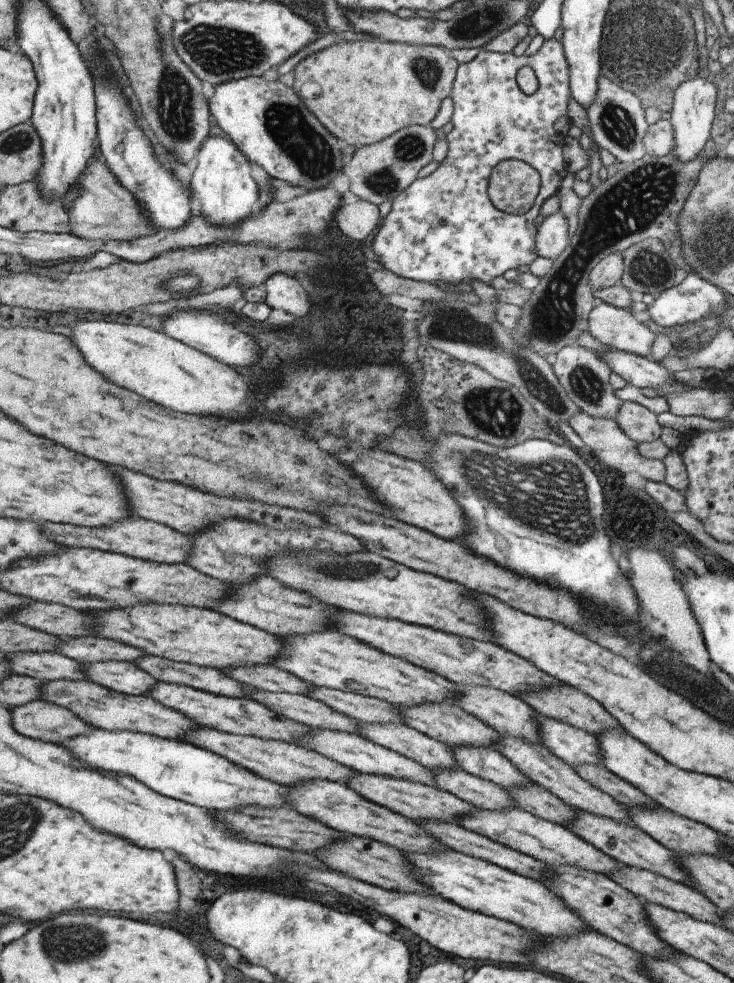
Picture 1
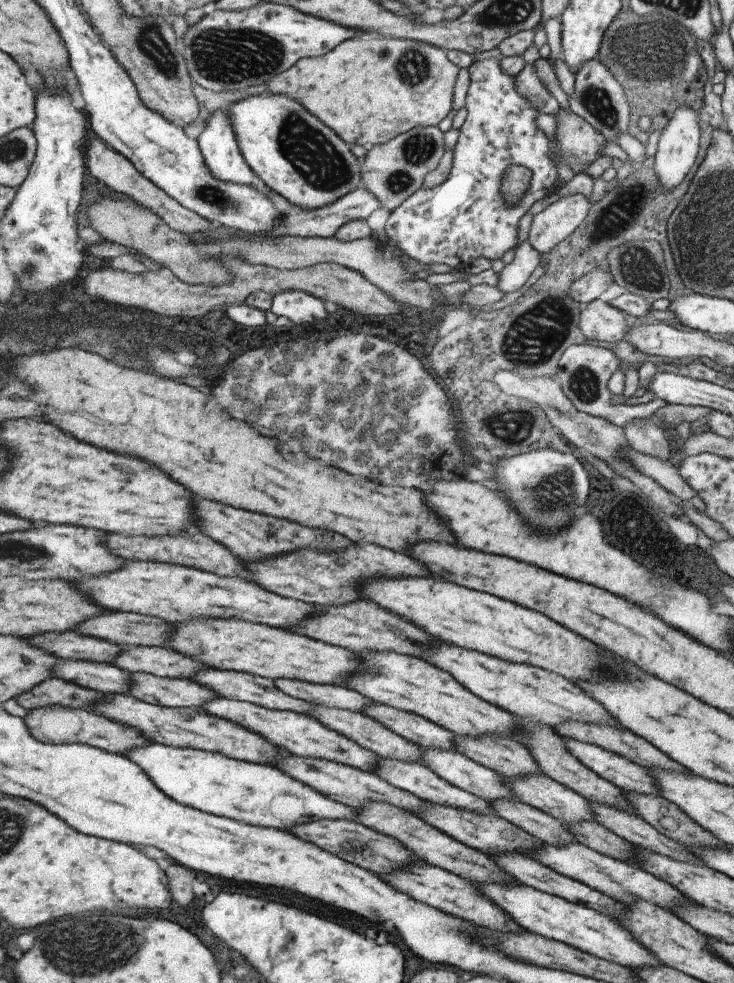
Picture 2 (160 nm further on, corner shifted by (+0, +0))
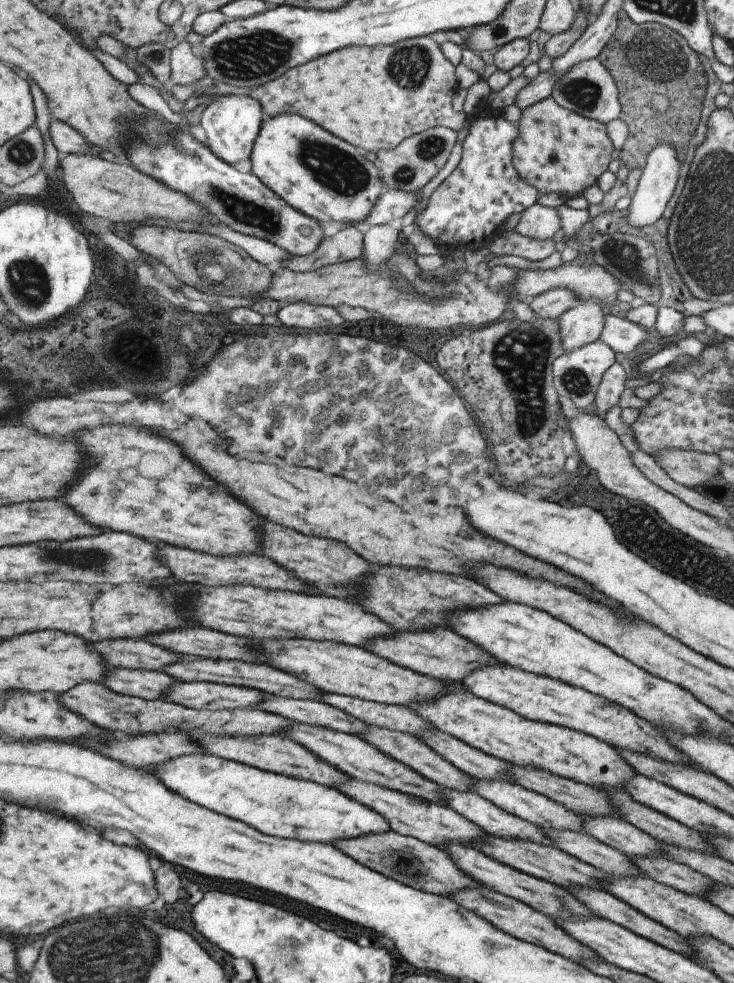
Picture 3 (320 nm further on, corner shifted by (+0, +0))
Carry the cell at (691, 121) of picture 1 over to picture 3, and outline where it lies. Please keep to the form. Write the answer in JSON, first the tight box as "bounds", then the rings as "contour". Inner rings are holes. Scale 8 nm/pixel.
{"bounds":[626,139,683,229],"contour":[[[665,139],[661,140],[647,152],[645,166],[626,208],[626,221],[631,226],[642,229],[649,228],[653,224],[660,223],[665,215],[667,201],[671,198],[677,182],[682,177],[683,169],[683,166],[679,165],[675,158],[674,147],[671,148],[669,144],[671,145],[671,142]]]}

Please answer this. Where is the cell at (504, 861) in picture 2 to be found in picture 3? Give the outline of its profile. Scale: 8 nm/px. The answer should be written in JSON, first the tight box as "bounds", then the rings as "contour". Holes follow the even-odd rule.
{"bounds":[567,887,694,957],"contour":[[[581,887],[578,889],[567,889],[570,893],[573,893],[587,908],[592,912],[593,915],[598,918],[608,920],[609,922],[615,923],[616,925],[622,926],[641,938],[650,940],[663,948],[668,948],[673,952],[679,953],[684,957],[691,957],[694,954],[694,950],[690,947],[690,944],[675,931],[665,928],[662,924],[655,922],[653,919],[647,918],[644,914],[641,914],[638,910],[635,910],[632,906],[629,906],[626,902],[615,898],[612,894],[601,889],[590,889],[587,887]]]}

